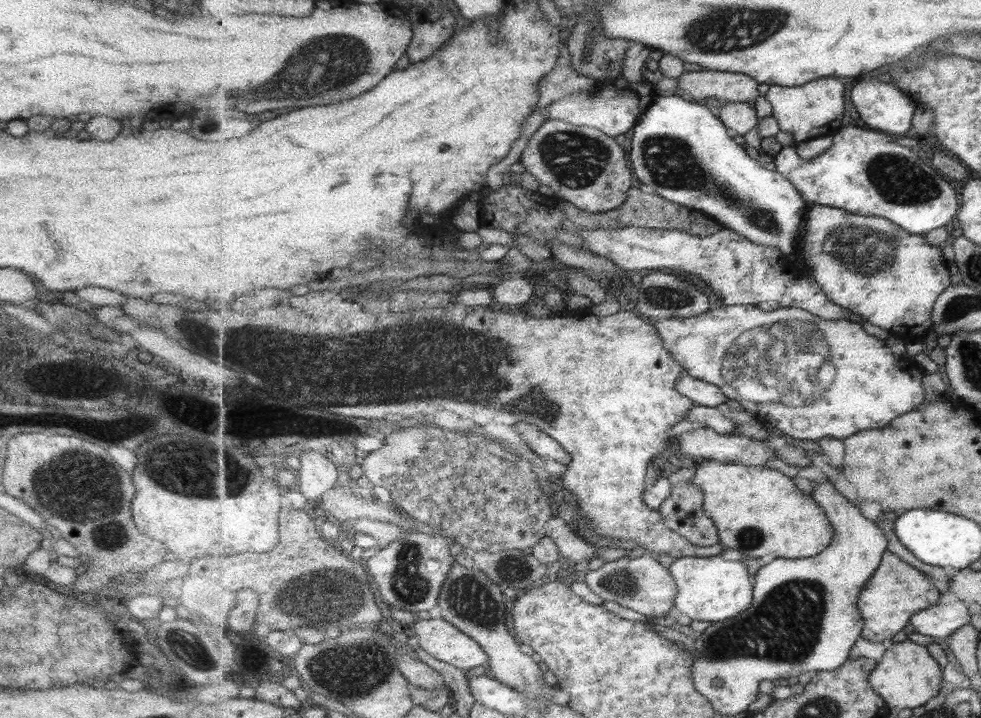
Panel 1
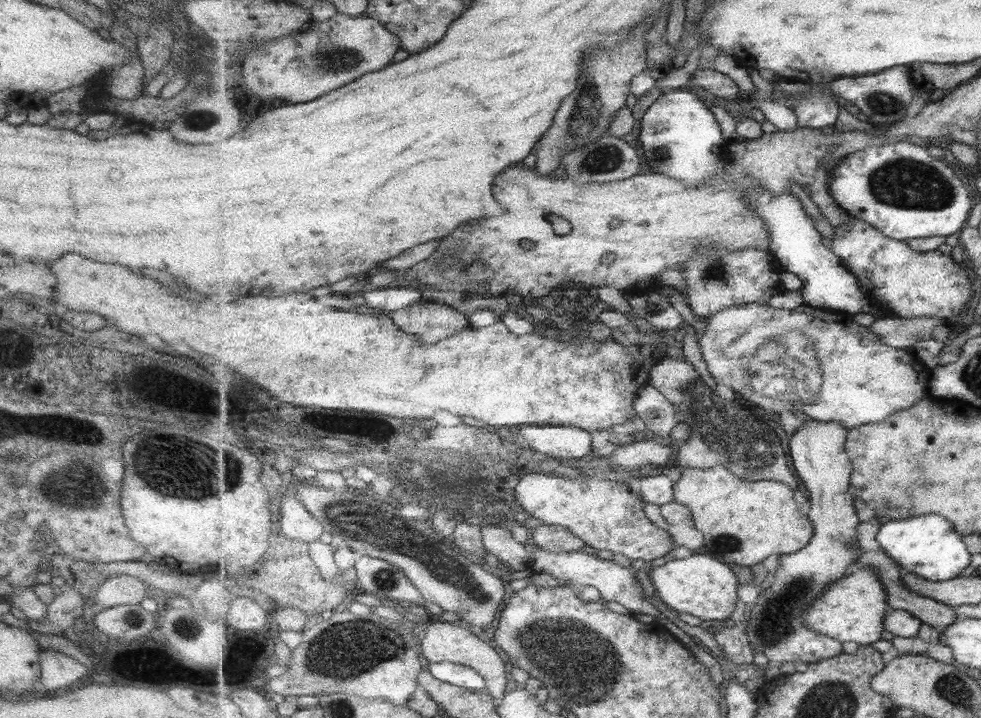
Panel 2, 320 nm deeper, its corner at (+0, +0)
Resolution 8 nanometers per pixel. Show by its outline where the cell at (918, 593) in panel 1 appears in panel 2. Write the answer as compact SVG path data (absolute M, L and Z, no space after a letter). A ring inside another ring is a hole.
M865 565L829 585L824 595L813 601L804 614L804 619L808 628L825 636L831 636L835 641L867 646L882 639L884 618L889 610L891 608L888 606L888 595L884 584L880 581L880 576L875 568Z

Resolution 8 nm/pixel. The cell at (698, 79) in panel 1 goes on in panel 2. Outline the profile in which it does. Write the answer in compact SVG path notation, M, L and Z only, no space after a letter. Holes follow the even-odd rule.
M714 68L697 69L691 76L691 83L700 90L700 93L725 100L732 100L740 90L732 78Z

